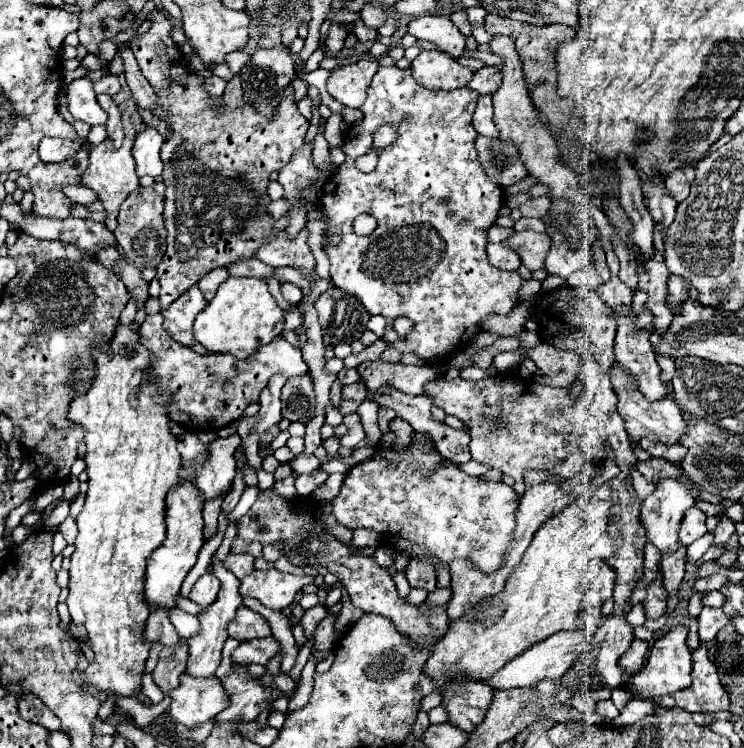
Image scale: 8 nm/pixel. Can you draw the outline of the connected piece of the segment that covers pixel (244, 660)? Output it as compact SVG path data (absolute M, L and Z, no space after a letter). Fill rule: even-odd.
M274 636L268 638L258 638L252 642L242 642L234 654L232 660L238 664L260 664L266 666L276 654L280 652L280 644Z

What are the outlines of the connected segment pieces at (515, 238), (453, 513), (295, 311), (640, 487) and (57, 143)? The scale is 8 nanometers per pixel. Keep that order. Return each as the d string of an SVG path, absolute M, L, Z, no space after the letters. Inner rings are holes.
M524 230L514 232L504 244L520 256L520 262L528 270L540 270L544 268L544 258L550 250L550 236L546 232Z
M388 432L376 448L376 454L356 464L344 480L340 494L332 500L332 512L336 520L350 528L370 528L386 538L386 542L402 552L408 552L416 558L430 560L436 570L448 568L454 558L468 558L482 572L494 572L500 566L502 554L512 538L514 514L518 508L518 496L512 486L504 482L482 482L474 476L464 474L456 464L440 458L438 452L424 452L416 446L416 438L410 446L396 450L394 432Z
M294 306L292 310L284 312L284 330L282 330L282 334L296 332L296 330L302 328L302 324L304 324L304 314L298 306Z
M636 468L630 470L630 476L640 500L645 500L655 490L656 485L654 483L649 483Z
M42 138L40 142L40 158L46 163L58 163L72 158L84 144L88 144L88 138L76 138L76 140L60 140L60 138Z

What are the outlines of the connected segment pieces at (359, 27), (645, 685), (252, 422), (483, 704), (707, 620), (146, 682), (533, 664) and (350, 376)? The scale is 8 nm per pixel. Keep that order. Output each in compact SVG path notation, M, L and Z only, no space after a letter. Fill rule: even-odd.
M361 18L354 22L354 34L358 36L360 42L368 42L368 40L374 40L374 38L378 36L378 32L376 32L376 30L368 29Z
M676 626L672 628L666 636L658 638L648 652L646 664L640 672L636 672L628 684L626 684L626 692L632 698L654 698L654 696L664 696L664 694L674 694L678 690L684 690L692 684L690 672L692 672L692 652L686 644L688 640L688 628L686 626Z
M276 374L270 378L268 386L260 394L260 412L252 418L240 418L238 434L248 436L252 428L256 428L260 434L264 434L270 426L280 422L280 388L286 384L284 374Z
M454 680L444 688L444 700L446 712L450 716L450 724L472 732L488 712L492 704L492 688L478 680Z
M704 606L700 616L698 616L698 634L702 642L710 642L718 636L718 632L728 624L726 614L722 612L722 608L708 608Z
M146 672L146 674L142 676L142 692L150 698L150 702L152 702L152 704L158 704L158 702L162 702L162 700L164 700L164 692L154 684L154 680L152 680L152 674L150 674L150 672Z
M570 630L570 632L558 632L542 642L538 642L536 646L532 646L530 650L526 650L524 654L520 654L518 658L514 658L512 662L508 662L502 670L498 670L498 674L494 674L494 678L488 680L488 684L492 688L498 688L498 690L506 690L506 688L528 688L530 686L536 686L540 680L544 678L554 678L554 680L560 680L566 670L572 666L572 662L584 654L584 652L590 652L594 646L592 646L592 640L582 632L582 630Z
M342 368L342 370L338 372L338 380L346 386L346 384L360 382L360 380L362 380L362 376L358 374L358 370L356 370L356 368Z

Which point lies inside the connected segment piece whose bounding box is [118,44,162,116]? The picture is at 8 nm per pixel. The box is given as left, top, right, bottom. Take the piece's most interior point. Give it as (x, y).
(142, 91)

